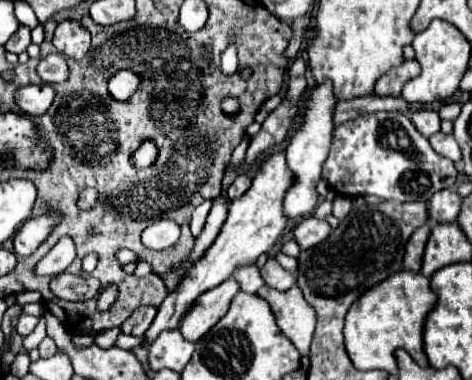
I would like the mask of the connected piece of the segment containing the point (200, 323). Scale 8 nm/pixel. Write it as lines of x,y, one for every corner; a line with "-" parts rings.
234,278
222,282
214,290
208,290
194,302
194,306
186,312
180,322
180,332
188,342
198,342
228,310
232,298
238,294
240,286

